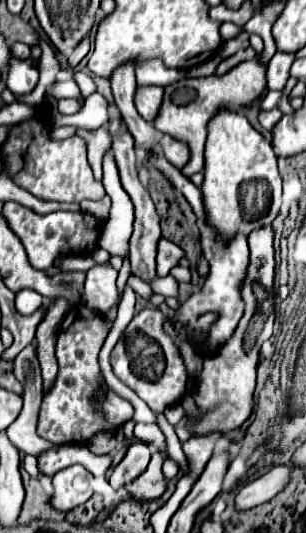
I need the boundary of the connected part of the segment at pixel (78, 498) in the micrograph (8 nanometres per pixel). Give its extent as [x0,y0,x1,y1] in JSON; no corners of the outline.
[52,464,94,510]

